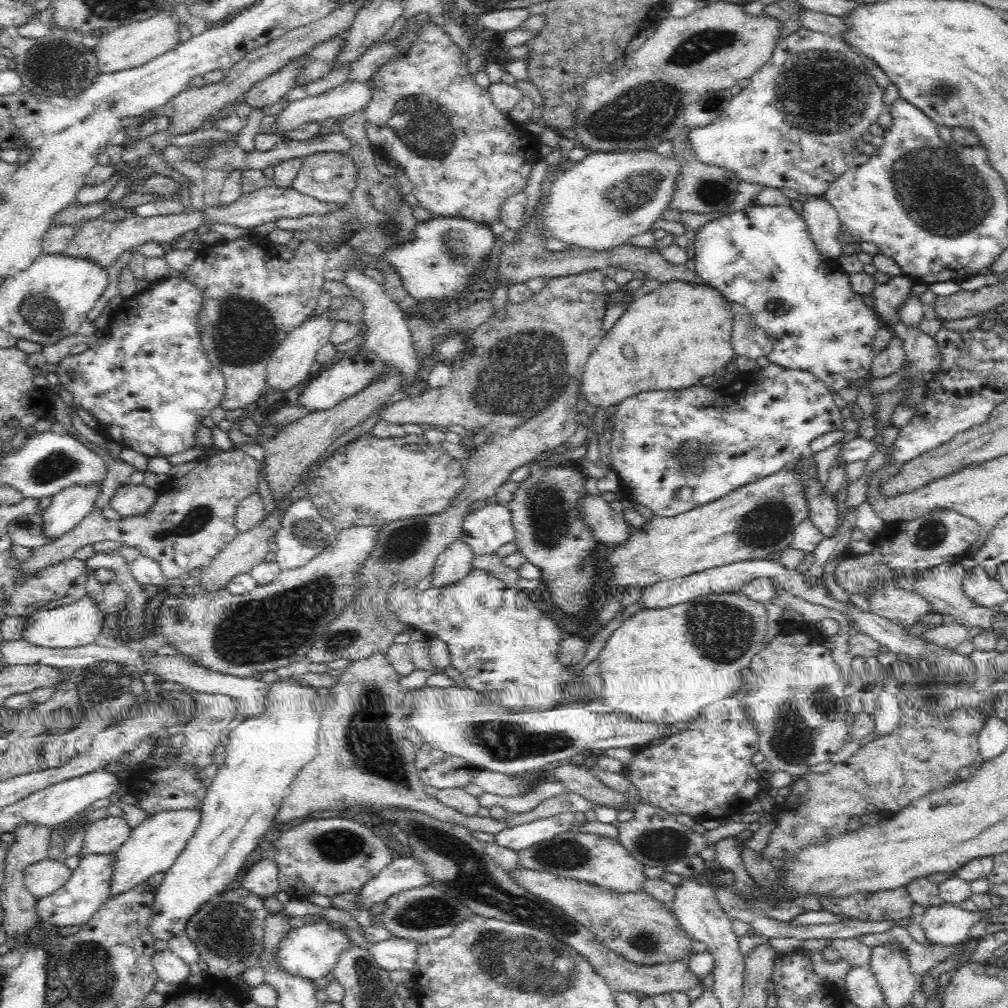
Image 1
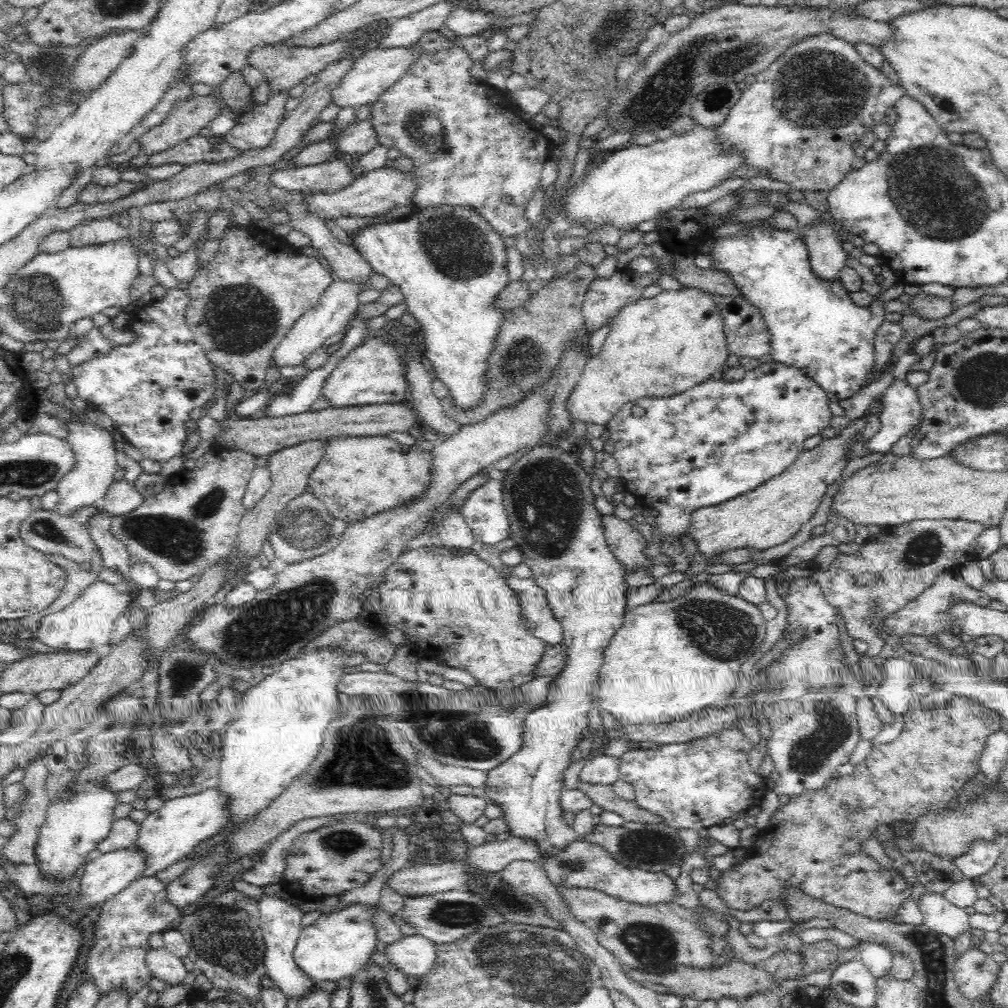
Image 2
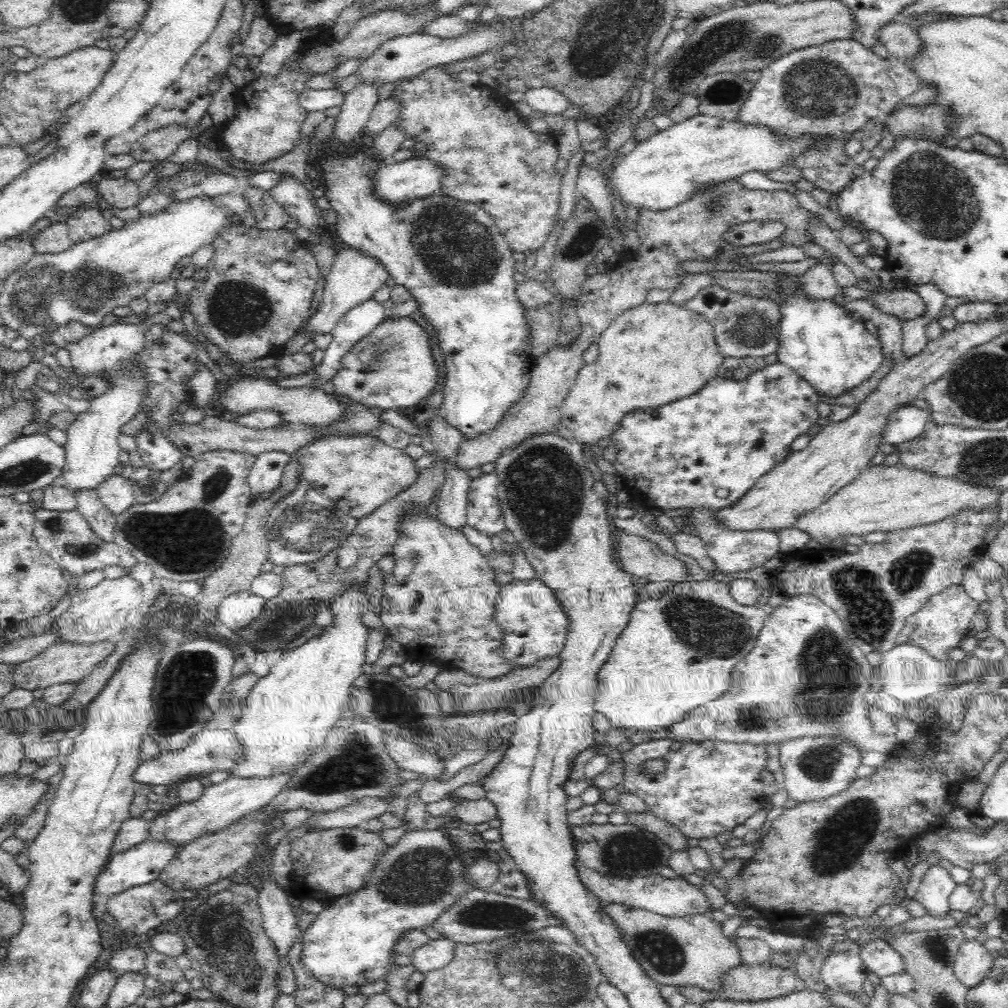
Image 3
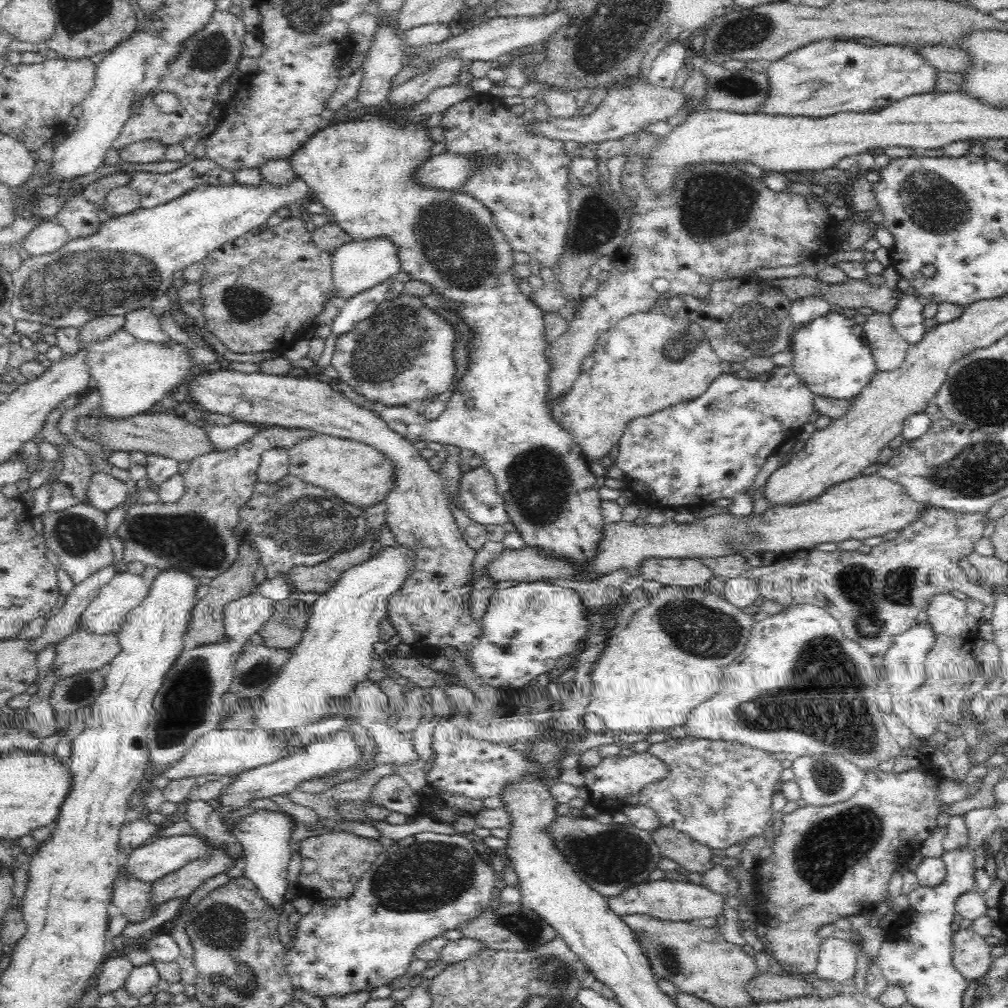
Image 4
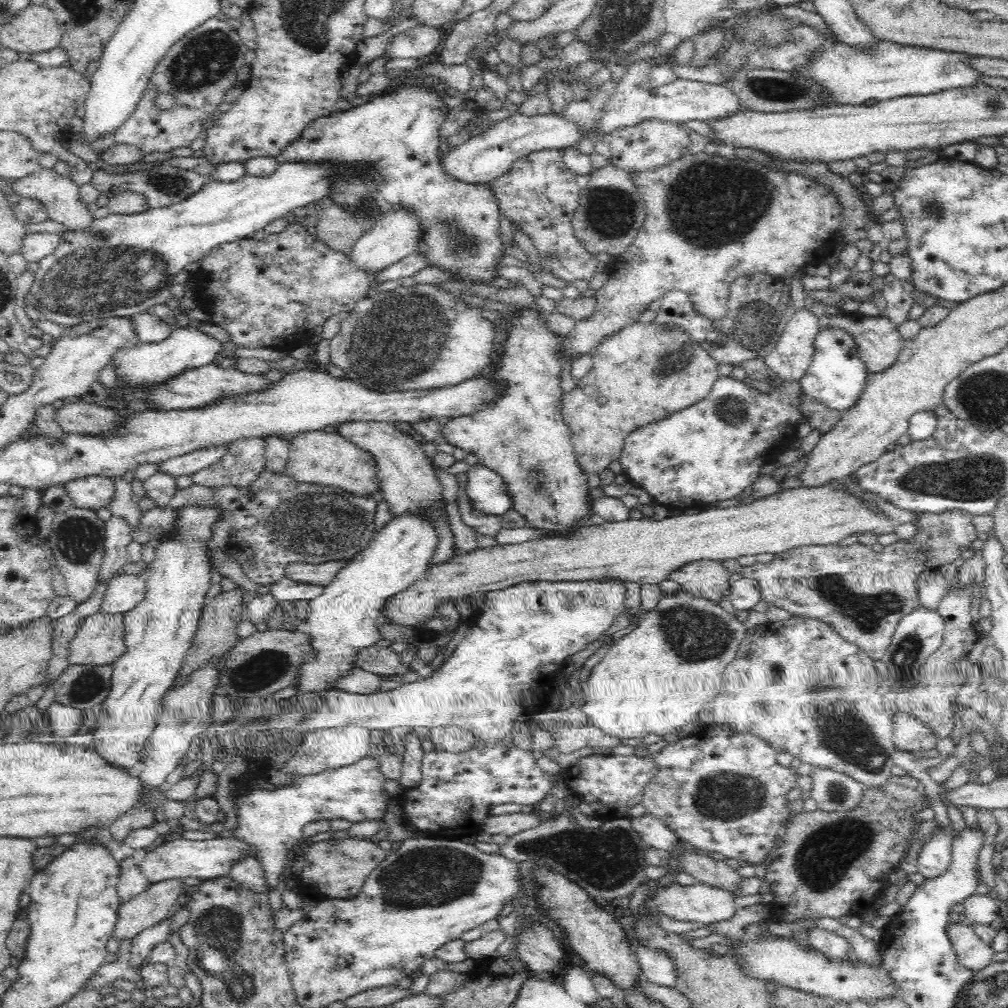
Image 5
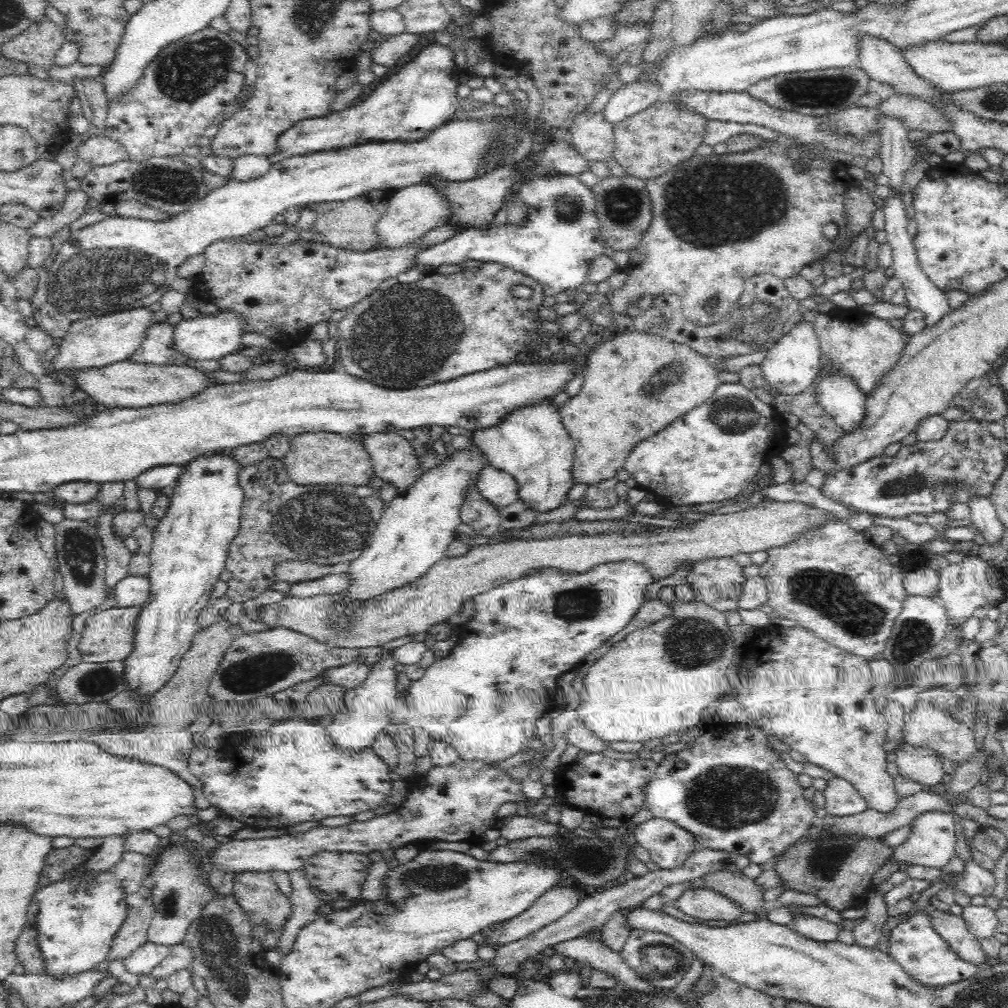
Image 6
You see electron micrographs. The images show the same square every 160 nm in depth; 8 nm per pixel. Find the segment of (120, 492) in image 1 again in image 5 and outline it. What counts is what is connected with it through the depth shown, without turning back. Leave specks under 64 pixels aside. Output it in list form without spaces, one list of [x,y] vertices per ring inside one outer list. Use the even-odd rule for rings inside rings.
[[[87,476],[67,482],[64,490],[74,507],[96,511],[112,500],[115,481],[102,476]]]

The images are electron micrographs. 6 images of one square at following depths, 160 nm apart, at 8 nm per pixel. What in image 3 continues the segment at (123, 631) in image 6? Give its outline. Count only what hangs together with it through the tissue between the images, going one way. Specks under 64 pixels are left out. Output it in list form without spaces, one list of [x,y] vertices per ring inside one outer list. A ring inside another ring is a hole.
[[[61,640],[49,646],[46,652],[42,652],[34,660],[18,664],[16,670],[14,670],[14,685],[33,692],[39,687],[45,690],[48,686],[53,686],[54,684],[78,683],[85,676],[92,674],[92,670],[102,664],[114,652],[115,648],[116,645],[108,640],[88,645]]]

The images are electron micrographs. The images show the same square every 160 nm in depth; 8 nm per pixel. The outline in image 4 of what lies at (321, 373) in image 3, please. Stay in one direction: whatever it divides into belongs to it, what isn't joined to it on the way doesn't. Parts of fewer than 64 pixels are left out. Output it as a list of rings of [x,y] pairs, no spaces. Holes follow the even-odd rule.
[[[388,276],[380,284],[366,288],[348,300],[340,304],[340,314],[334,318],[331,325],[331,333],[340,336],[344,332],[350,332],[360,320],[365,320],[373,312],[374,308],[384,300],[384,294],[390,290],[390,285],[396,280],[395,276]]]

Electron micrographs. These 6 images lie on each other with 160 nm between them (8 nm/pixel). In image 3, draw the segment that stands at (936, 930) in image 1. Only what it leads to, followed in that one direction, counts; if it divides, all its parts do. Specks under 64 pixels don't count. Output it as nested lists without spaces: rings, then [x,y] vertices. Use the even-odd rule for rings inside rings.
[[[934,863],[920,878],[915,899],[928,910],[930,916],[944,918],[951,909],[949,898],[956,885],[949,871]]]

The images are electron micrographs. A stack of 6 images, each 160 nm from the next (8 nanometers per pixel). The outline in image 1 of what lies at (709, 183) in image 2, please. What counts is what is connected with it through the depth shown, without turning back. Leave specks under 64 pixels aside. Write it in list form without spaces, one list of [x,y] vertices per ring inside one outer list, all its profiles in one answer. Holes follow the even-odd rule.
[[[655,149],[590,152],[584,159],[567,167],[566,172],[556,177],[556,182],[552,184],[542,220],[546,240],[557,238],[566,243],[566,246],[596,251],[625,245],[630,238],[645,233],[656,220],[661,219],[661,214],[669,209],[676,192],[678,176],[680,165],[674,152],[671,155],[660,154]]]

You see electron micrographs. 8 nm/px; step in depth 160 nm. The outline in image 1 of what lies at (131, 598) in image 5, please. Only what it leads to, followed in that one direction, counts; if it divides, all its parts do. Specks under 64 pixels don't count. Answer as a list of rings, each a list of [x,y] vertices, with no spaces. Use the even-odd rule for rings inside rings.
[[[88,595],[57,608],[40,609],[28,622],[25,622],[23,639],[30,644],[51,649],[76,648],[92,644],[102,633],[104,627],[104,610],[98,608],[97,602]]]

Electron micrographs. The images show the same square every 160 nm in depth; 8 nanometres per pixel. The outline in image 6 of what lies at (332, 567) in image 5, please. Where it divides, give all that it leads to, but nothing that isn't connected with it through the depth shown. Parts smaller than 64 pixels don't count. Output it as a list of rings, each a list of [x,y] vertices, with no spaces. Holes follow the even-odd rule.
[[[286,560],[274,565],[274,580],[284,580],[290,584],[316,580],[320,576],[331,574],[330,565],[319,565],[313,562]]]

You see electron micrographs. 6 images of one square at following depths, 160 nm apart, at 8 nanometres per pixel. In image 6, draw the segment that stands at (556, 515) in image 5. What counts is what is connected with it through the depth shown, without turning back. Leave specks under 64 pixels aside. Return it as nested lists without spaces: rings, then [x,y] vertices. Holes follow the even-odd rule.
[[[552,401],[516,409],[505,416],[500,424],[478,429],[470,438],[483,452],[490,466],[515,478],[519,498],[532,510],[548,512],[566,500],[566,494],[573,486],[575,448]]]

